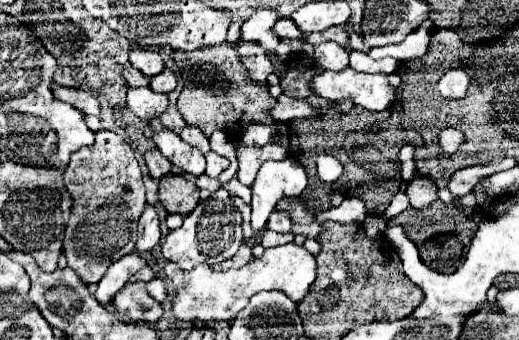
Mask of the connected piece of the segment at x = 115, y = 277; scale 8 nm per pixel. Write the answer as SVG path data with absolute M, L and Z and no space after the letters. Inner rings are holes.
M131 253L131 255L125 255L121 257L121 261L115 261L111 265L111 269L105 273L105 277L99 281L99 287L97 287L97 301L101 305L107 305L113 295L143 267L149 267L149 261L137 253Z

